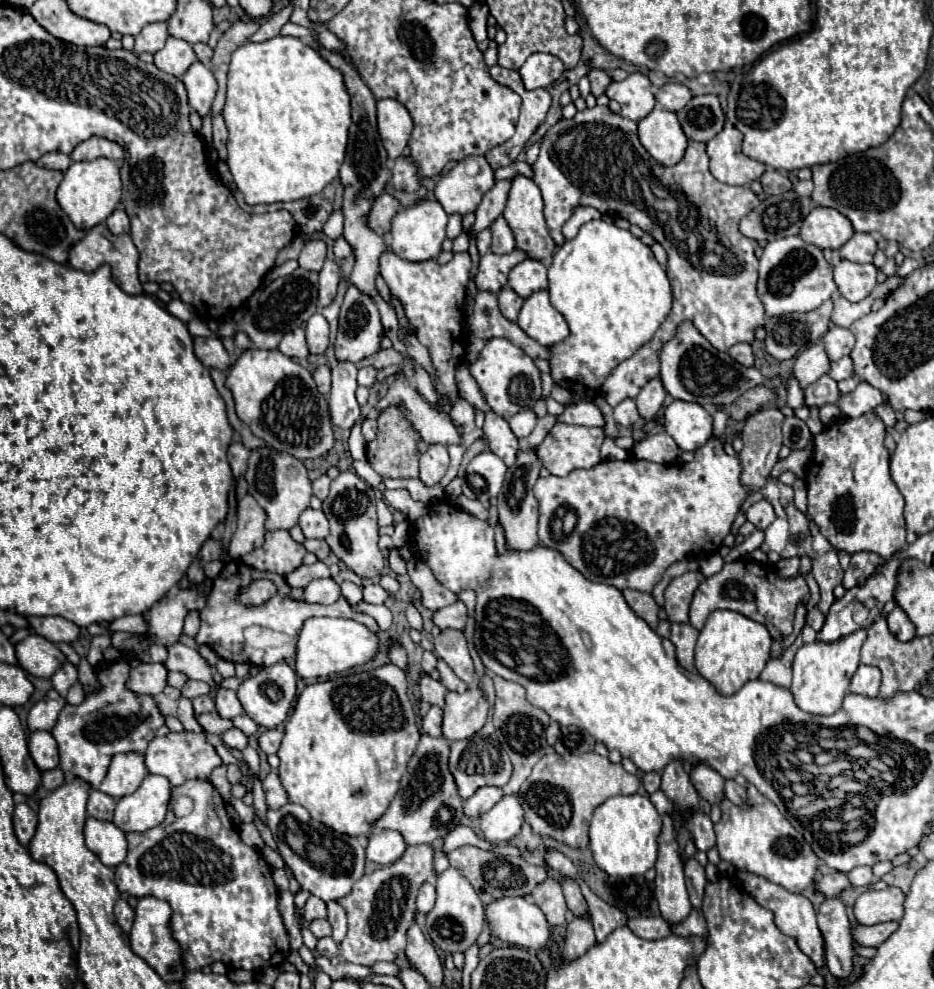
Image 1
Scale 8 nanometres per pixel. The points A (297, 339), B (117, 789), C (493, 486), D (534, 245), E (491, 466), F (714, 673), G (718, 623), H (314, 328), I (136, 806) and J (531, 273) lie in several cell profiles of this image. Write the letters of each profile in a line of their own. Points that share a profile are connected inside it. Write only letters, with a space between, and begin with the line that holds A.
A
B
C E
D
F G
H
I
J

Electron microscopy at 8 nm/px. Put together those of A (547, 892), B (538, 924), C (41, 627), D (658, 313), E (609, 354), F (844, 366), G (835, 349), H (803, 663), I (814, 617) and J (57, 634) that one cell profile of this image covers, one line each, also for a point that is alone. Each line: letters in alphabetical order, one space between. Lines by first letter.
A
B
C J
D E
F
G
H
I

